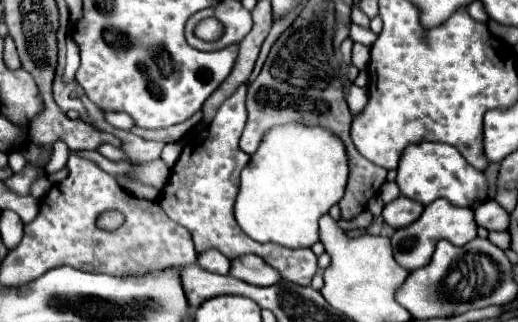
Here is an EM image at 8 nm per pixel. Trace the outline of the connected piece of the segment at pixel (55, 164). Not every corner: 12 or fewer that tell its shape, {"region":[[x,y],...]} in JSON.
{"region":[[64,142],[54,144],[52,160],[46,172],[58,172],[64,168],[70,148]]}

